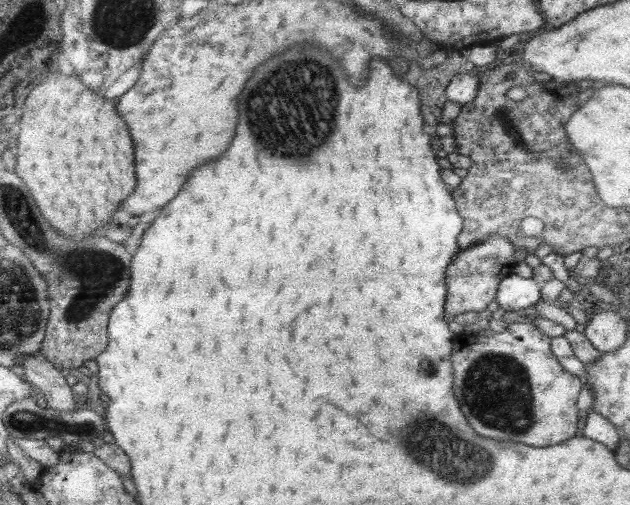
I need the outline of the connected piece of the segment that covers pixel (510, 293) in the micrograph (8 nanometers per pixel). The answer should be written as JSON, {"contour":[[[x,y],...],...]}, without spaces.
{"contour":[[[512,273],[498,282],[495,301],[504,311],[516,311],[530,307],[541,299],[540,286],[541,284],[532,278],[518,277]]]}

